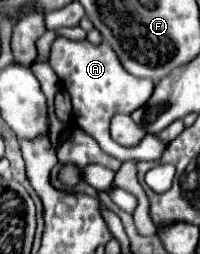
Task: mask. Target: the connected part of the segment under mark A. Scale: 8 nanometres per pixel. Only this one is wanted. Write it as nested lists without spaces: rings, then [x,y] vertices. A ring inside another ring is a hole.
[[[57,37],[51,47],[51,59],[49,59],[53,71],[59,77],[61,87],[69,93],[73,103],[73,119],[75,123],[87,131],[91,137],[97,139],[99,147],[120,161],[135,159],[137,161],[157,161],[163,153],[166,144],[153,134],[147,133],[140,143],[132,148],[117,145],[109,137],[109,121],[115,113],[133,113],[137,107],[145,105],[145,101],[153,95],[155,83],[151,79],[137,79],[131,77],[119,63],[113,49],[103,41],[99,45],[83,41],[69,41],[63,37]]]

